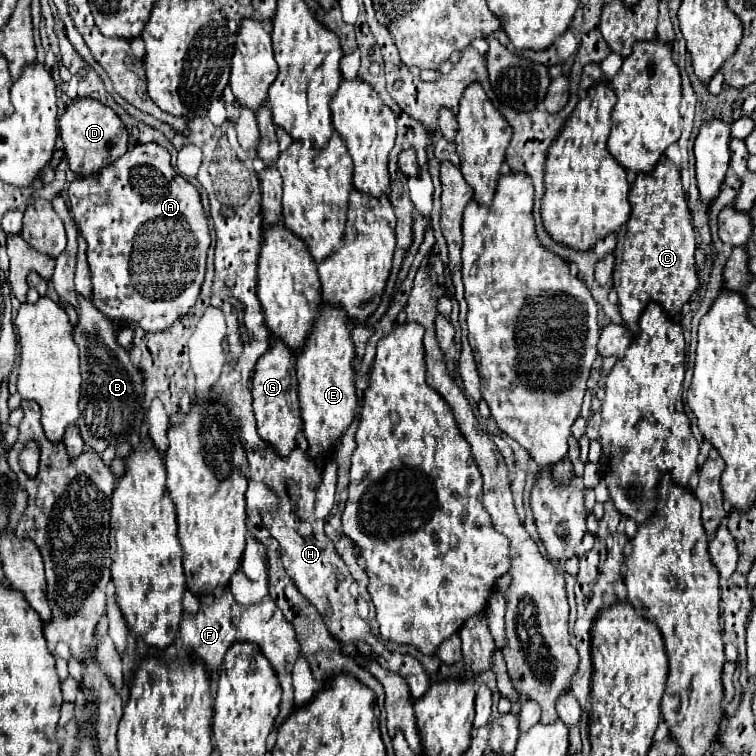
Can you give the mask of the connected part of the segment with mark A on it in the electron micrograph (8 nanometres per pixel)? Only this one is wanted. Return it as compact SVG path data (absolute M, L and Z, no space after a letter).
M138 143L132 149L128 149L128 153L122 155L122 159L106 165L106 169L98 171L96 175L90 177L76 177L74 181L70 181L68 185L68 197L70 197L70 213L74 217L74 221L78 223L88 249L86 249L86 257L88 257L88 265L90 265L90 281L92 281L92 303L98 311L102 311L110 321L120 321L126 325L134 325L140 327L146 333L160 333L166 331L178 317L186 315L190 311L190 307L196 303L202 281L204 281L204 271L206 271L206 251L210 247L210 233L208 233L208 221L200 203L200 193L194 189L194 185L190 185L186 179L182 179L170 163L170 153L154 143Z

